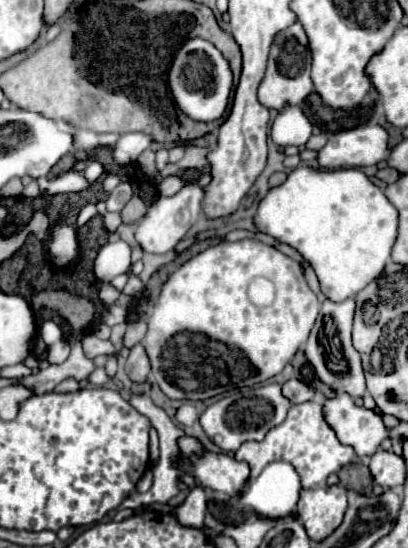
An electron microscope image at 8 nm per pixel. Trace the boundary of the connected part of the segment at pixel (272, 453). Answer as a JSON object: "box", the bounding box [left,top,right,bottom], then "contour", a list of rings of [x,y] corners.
{"box":[235,401,359,489],"contour":[[[307,401],[307,403],[291,405],[287,419],[281,425],[273,427],[265,435],[263,441],[251,441],[251,443],[241,445],[241,449],[235,451],[235,459],[249,463],[251,479],[255,479],[263,471],[263,467],[273,461],[291,463],[301,477],[303,489],[323,485],[331,473],[337,473],[347,463],[359,461],[359,457],[355,457],[353,449],[349,449],[337,441],[335,431],[323,419],[323,403],[321,401]]]}

